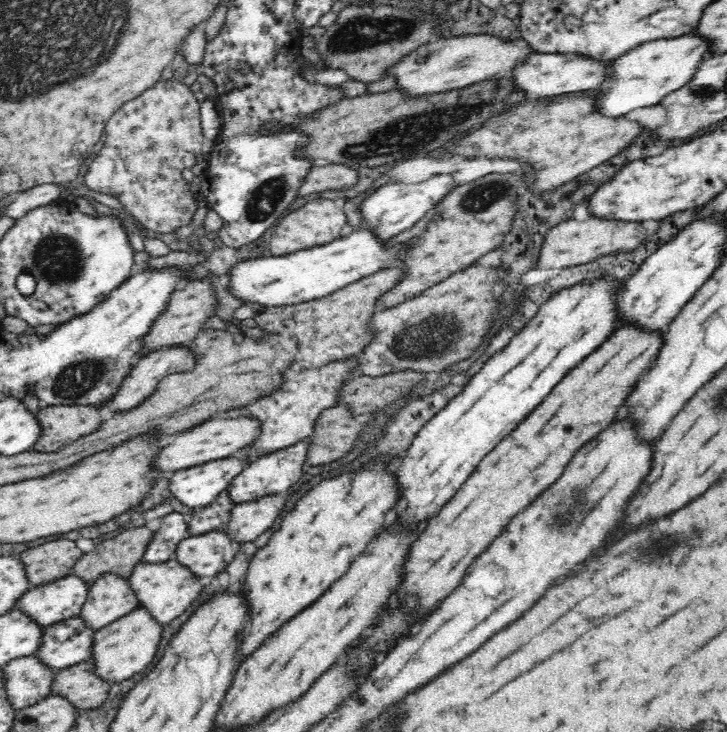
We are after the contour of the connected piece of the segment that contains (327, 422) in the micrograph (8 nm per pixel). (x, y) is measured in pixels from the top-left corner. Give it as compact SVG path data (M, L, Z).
M336 405L320 412L314 432L306 438L308 450L304 466L319 466L348 454L362 432L362 421L348 411L346 405Z

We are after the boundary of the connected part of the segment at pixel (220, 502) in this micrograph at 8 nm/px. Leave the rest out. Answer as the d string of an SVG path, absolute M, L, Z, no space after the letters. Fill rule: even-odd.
M222 492L219 497L212 500L211 504L208 504L204 508L196 509L192 514L191 520L188 524L188 536L200 536L210 531L220 531L230 520L233 503L230 501L227 492Z

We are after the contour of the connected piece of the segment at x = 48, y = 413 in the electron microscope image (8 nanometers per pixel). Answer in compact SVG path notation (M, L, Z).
M95 405L47 406L37 412L36 419L40 438L31 450L47 453L92 434L103 421L99 406Z

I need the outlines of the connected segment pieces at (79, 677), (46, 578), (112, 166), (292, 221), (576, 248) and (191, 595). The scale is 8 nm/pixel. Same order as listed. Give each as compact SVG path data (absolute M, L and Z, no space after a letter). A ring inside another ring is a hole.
M94 660L58 670L50 684L50 695L68 699L78 710L98 708L108 698L110 684L94 673Z
M56 540L20 554L28 582L40 585L72 575L72 566L83 556L72 540Z
M176 79L160 80L134 100L125 102L107 120L104 144L88 165L88 170L82 174L84 184L96 192L117 198L144 228L172 233L190 224L198 208L197 199L182 178L182 170L190 169L198 160L197 154L204 140L200 126L200 103L193 91Z
M314 195L306 204L281 217L272 228L269 242L270 254L284 256L292 252L306 250L318 245L328 244L338 239L342 226L346 223L343 207L337 201Z
M590 218L584 221L567 219L558 222L556 226L548 227L542 238L540 252L534 262L535 269L566 268L586 264L600 256L620 251L634 250L640 242L644 242L648 232L637 222L618 222L600 218Z
M171 559L156 564L142 561L132 568L132 572L130 572L130 576L126 578L126 581L128 581L130 589L134 591L134 595L138 599L139 609L146 610L162 627L178 618L186 608L192 606L198 592L202 590L198 579L190 569Z

